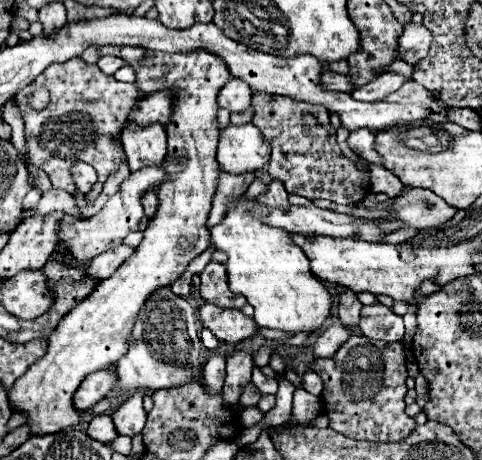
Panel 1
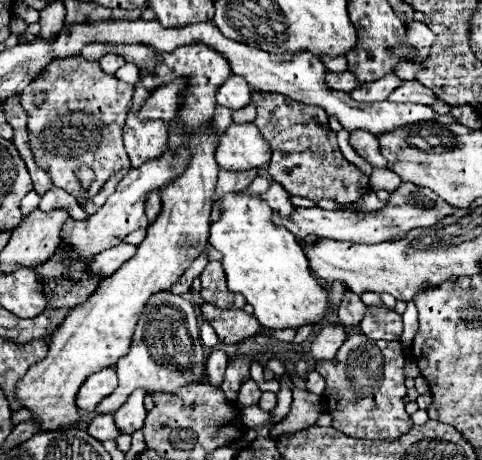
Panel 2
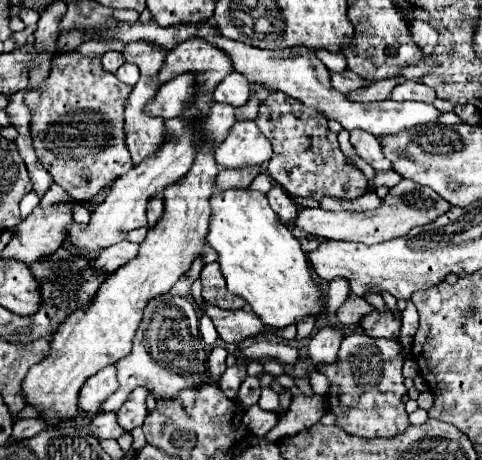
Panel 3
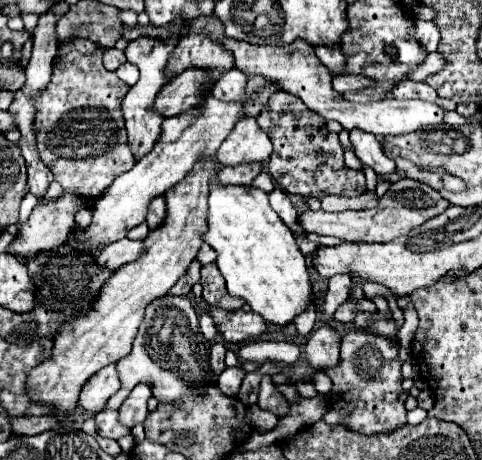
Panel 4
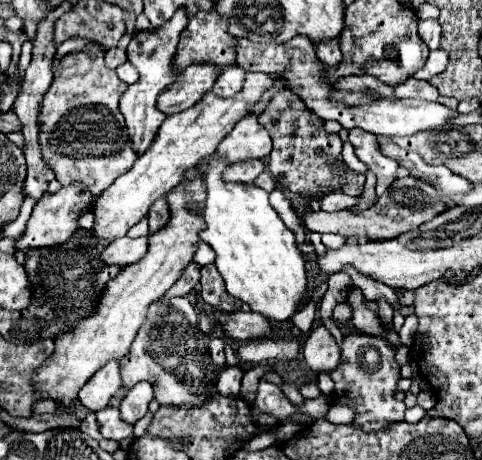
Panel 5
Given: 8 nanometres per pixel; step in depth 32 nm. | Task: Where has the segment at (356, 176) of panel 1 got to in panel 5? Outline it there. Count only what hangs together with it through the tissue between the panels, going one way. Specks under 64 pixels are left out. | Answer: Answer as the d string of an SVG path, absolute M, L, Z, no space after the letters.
M280 90L264 112L258 116L258 122L268 130L274 148L268 158L268 170L272 172L278 186L284 186L296 194L320 192L320 188L328 188L328 192L344 192L348 196L360 196L364 190L364 174L356 174L352 170L334 174L332 168L342 158L342 142L338 134L328 134L324 130L324 120L320 120L314 112L310 112L304 102L294 96L290 90Z

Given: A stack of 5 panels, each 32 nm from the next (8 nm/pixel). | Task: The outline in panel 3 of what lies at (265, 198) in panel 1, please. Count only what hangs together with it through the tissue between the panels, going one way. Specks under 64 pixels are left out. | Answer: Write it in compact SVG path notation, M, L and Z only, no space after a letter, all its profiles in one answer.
M274 184L274 186L266 192L266 198L268 198L272 210L280 216L280 220L284 220L284 222L292 222L292 220L294 220L294 216L296 216L298 210L296 210L292 198L284 192L284 188L280 188L278 184Z

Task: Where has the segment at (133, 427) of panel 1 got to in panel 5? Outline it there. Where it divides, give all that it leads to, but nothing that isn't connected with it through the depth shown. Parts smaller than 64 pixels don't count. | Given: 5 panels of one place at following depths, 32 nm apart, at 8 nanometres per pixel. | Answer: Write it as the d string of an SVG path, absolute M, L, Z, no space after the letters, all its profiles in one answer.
M136 384L120 404L120 418L128 424L136 424L148 412L148 402L152 400L152 384Z

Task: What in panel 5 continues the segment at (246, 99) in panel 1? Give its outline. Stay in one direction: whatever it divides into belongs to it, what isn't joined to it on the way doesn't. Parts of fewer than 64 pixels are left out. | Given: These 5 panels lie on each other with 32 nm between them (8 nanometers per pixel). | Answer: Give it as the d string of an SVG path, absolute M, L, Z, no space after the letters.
M238 66L224 68L222 74L220 74L220 80L216 80L212 92L216 96L220 96L220 98L232 98L244 86L244 76L246 76L246 72L242 68L238 68Z

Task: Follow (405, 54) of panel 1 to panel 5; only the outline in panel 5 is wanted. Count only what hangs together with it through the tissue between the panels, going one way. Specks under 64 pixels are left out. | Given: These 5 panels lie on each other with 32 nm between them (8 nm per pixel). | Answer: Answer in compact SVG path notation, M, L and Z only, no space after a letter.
M420 20L418 22L418 36L426 42L430 50L440 46L440 24L438 20Z

